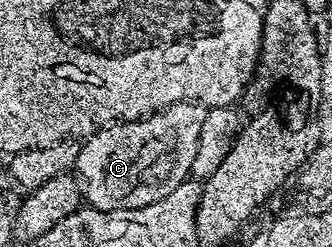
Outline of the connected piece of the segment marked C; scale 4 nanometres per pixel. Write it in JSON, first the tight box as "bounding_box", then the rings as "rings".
{"bounding_box":[73,102,206,211],"rings":[[[181,102],[156,111],[138,122],[115,123],[91,134],[79,146],[73,167],[82,184],[84,201],[92,209],[99,211],[127,211],[129,208],[148,207],[169,196],[190,177],[197,152],[197,140],[200,139],[201,125],[205,118],[206,109],[200,104]]]}

